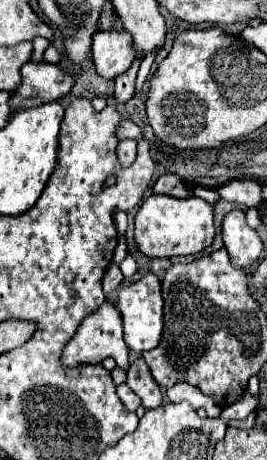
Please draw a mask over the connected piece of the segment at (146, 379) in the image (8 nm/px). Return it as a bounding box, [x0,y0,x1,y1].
[127,358,161,410]

